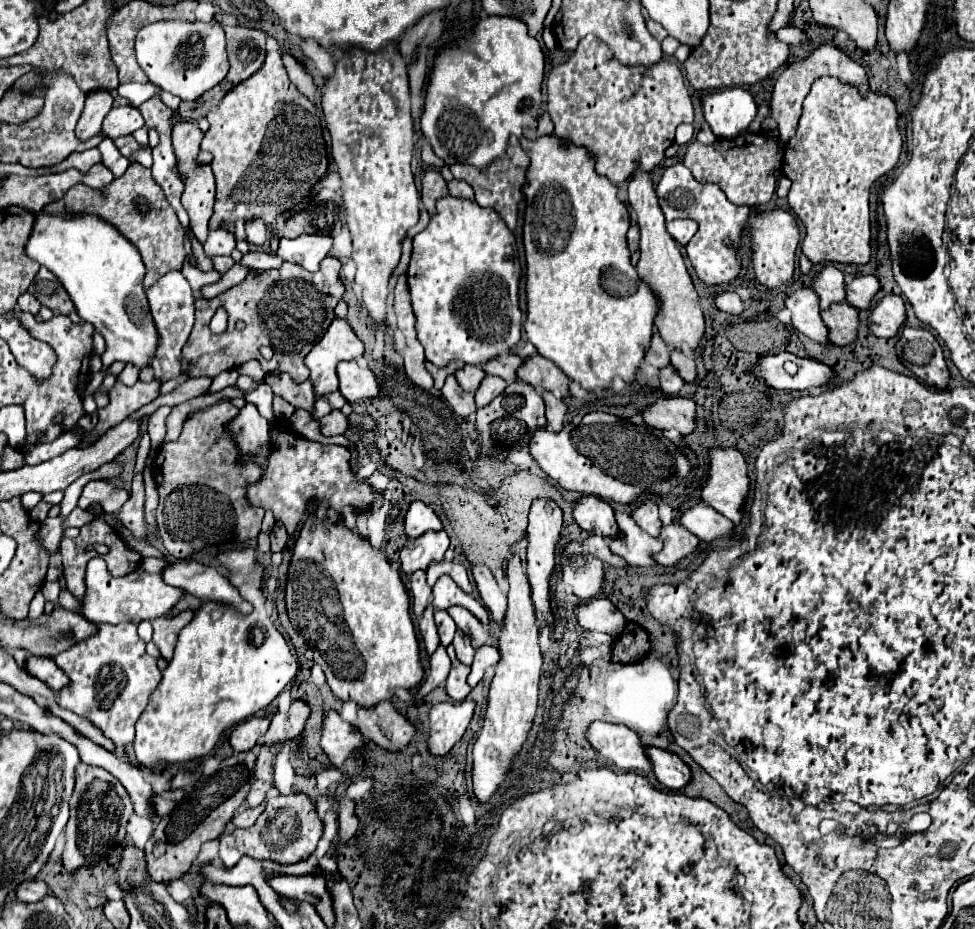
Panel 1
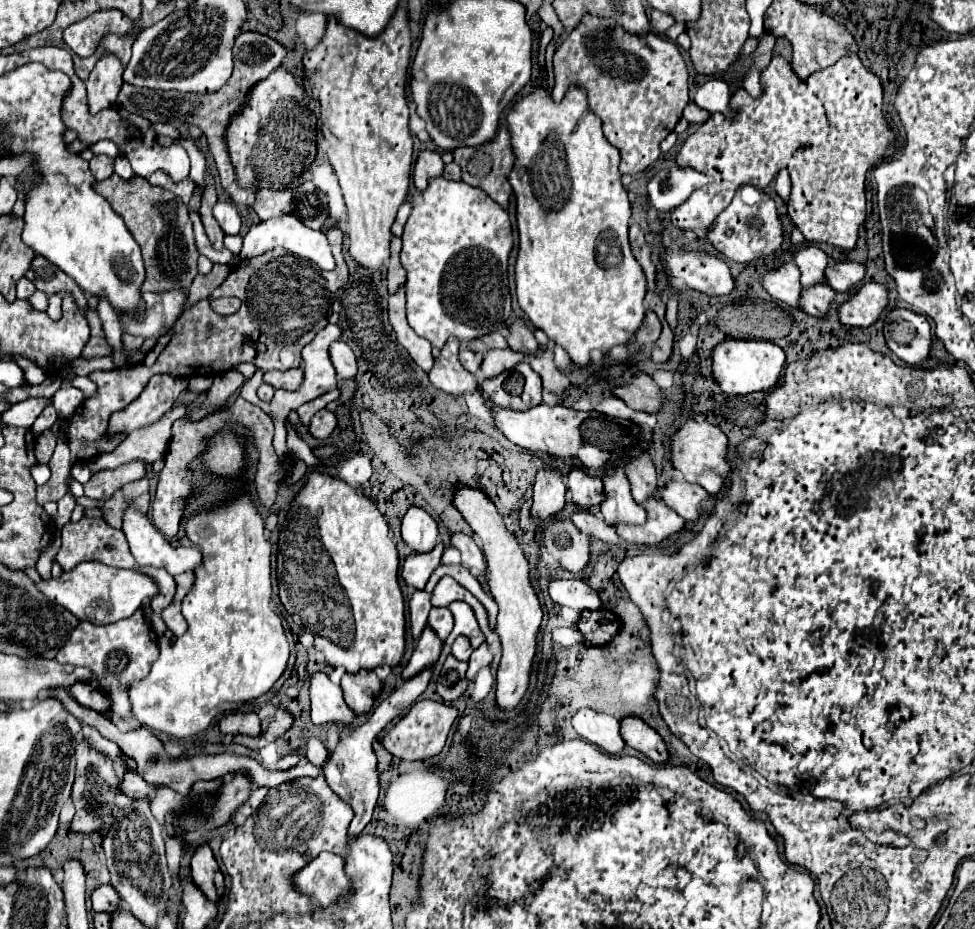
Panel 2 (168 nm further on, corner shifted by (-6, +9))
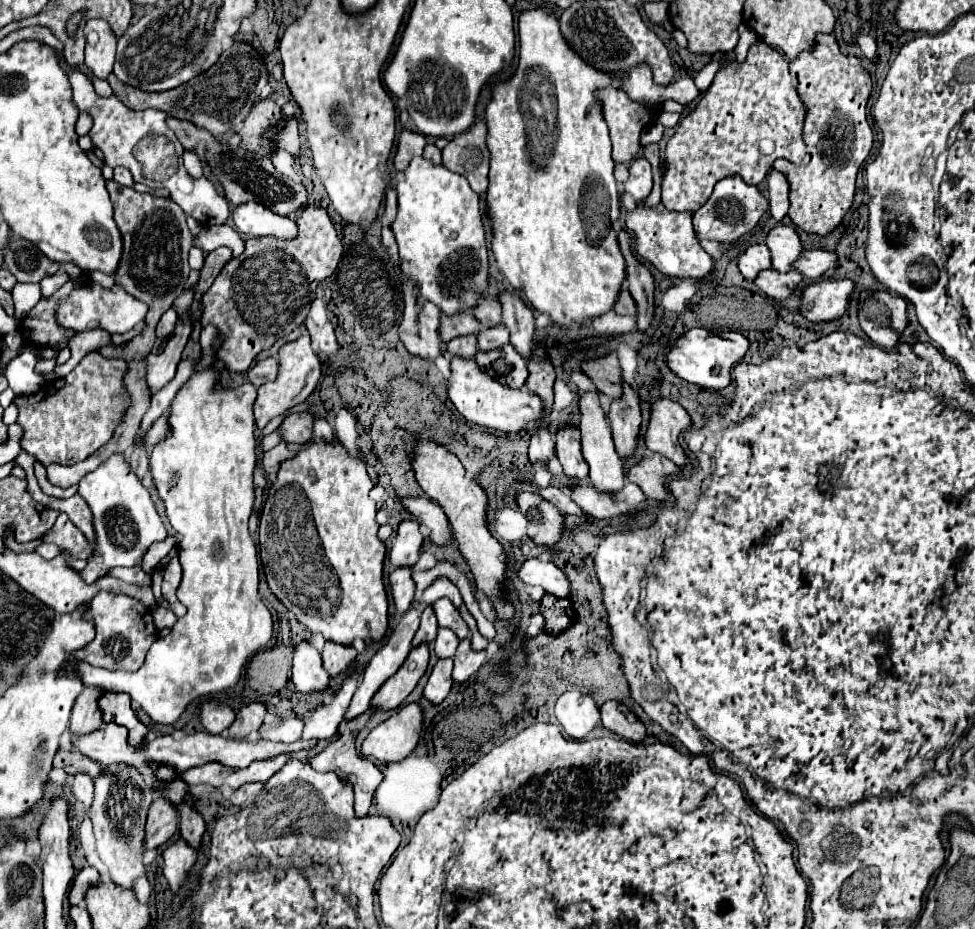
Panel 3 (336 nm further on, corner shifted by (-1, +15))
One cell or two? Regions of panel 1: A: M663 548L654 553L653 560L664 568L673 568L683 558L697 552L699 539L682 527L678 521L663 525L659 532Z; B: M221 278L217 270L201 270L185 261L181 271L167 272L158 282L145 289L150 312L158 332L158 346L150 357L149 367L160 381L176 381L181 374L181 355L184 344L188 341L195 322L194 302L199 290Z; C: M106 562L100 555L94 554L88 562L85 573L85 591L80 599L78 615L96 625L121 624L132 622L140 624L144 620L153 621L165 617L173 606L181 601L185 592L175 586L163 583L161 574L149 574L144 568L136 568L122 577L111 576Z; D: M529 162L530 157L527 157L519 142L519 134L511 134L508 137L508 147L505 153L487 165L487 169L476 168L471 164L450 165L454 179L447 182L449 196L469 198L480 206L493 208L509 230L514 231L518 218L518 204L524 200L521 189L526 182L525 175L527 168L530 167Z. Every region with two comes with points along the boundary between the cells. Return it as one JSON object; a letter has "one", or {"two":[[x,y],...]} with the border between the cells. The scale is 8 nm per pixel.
{"A":"one","B":{"two":[[181,271],[191,290],[196,295]]},"C":"one","D":{"two":[[454,179],[465,181],[472,189],[474,199]]}}

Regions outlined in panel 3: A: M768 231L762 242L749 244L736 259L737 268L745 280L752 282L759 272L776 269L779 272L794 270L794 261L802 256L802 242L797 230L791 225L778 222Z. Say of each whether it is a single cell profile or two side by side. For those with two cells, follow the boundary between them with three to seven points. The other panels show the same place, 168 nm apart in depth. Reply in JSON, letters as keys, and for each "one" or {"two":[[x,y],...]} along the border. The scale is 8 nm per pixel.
{"A":{"two":[[762,241],[770,252],[771,267]]}}

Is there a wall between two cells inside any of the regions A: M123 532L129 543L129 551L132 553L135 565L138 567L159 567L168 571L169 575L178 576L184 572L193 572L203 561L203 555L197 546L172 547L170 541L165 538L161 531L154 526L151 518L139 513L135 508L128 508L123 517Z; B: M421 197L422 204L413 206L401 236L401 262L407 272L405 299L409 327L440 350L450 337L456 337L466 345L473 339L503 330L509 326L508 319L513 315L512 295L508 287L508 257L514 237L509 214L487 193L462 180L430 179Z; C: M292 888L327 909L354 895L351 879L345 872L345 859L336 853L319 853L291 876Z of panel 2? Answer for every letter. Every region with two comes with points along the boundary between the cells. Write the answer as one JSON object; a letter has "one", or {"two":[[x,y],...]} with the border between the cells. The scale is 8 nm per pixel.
{"A":"one","B":"one","C":"one"}

